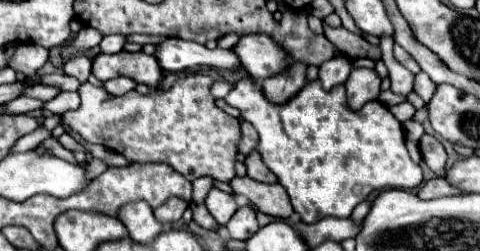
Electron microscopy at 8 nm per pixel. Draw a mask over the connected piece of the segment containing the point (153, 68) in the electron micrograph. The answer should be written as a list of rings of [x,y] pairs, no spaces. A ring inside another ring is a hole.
[[[120,51],[114,55],[100,53],[92,63],[92,73],[100,81],[124,75],[152,87],[158,87],[162,81],[162,69],[156,57],[146,53],[128,53],[128,51]]]

